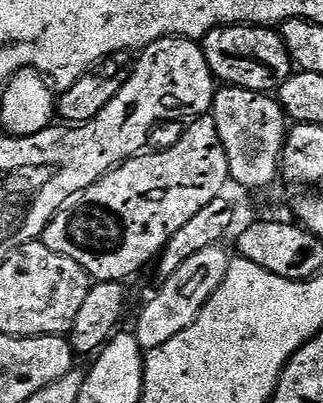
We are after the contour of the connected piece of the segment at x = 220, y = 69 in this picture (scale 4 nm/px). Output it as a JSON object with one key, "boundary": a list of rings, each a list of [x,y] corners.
{"boundary":[[[223,25],[220,29],[213,29],[200,42],[205,52],[207,63],[211,67],[214,78],[225,85],[238,85],[241,89],[250,89],[256,93],[272,94],[280,89],[288,77],[293,76],[295,66],[290,57],[285,41],[276,28],[263,25]]]}

